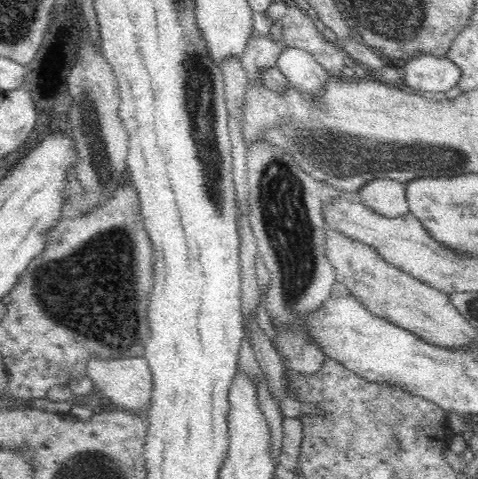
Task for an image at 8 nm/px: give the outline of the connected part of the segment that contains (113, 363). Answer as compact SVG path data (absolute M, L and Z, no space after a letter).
M92 356L86 364L86 369L88 369L89 385L98 386L114 404L137 413L144 413L150 408L154 385L146 357L116 359Z

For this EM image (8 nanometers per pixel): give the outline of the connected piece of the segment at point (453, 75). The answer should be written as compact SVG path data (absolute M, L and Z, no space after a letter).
M422 54L406 61L401 71L403 86L409 90L421 90L429 95L431 92L448 92L460 83L461 69L448 57Z

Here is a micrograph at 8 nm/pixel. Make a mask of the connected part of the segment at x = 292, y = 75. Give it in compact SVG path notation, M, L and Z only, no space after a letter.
M286 48L278 57L277 68L285 75L290 86L297 88L304 96L314 96L329 82L329 75L323 66L306 50Z

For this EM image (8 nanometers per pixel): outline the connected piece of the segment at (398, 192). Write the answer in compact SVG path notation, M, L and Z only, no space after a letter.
M374 179L367 182L357 193L360 202L372 212L376 211L382 216L397 217L409 212L405 190L405 183L392 179Z

